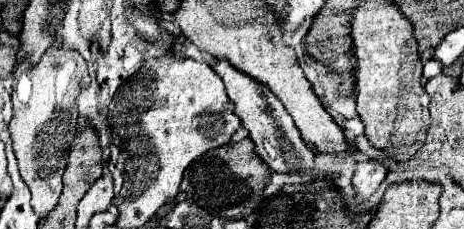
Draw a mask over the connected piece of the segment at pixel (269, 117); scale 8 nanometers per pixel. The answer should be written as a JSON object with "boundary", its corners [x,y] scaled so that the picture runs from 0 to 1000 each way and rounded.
{"boundary":[[[466,275],[461,310],[478,336],[487,406],[496,441],[509,459],[504,493],[517,511],[522,555],[539,581],[539,607],[547,616],[552,677],[578,721],[582,747],[642,755],[677,738],[677,668],[659,642],[621,485],[608,467],[608,450],[595,432],[595,415],[586,415],[586,397],[573,371],[547,354],[534,328],[522,328],[517,310],[504,310],[496,275]]]}

